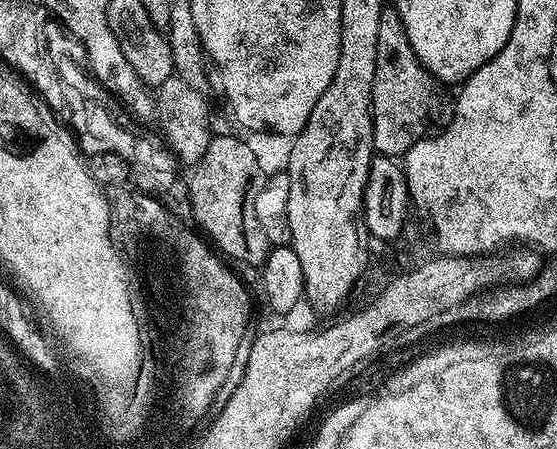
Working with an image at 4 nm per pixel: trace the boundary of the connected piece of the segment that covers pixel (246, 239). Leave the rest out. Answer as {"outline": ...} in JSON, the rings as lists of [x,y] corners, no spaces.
{"outline":[[[214,134],[207,145],[207,153],[203,153],[192,171],[193,176],[187,179],[187,203],[192,208],[196,226],[226,260],[234,259],[254,269],[260,268],[270,253],[271,245],[267,233],[263,233],[259,226],[255,197],[259,197],[259,189],[263,189],[267,176],[261,171],[246,140]]]}

